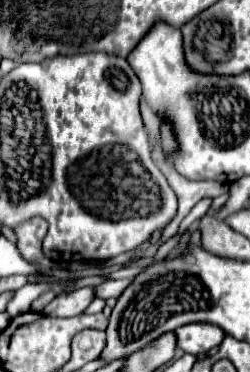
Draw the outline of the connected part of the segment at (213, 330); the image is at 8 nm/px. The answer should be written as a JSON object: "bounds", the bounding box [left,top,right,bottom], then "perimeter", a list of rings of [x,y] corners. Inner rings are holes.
{"bounds":[175,324,225,354],"perimeter":[[[189,324],[189,326],[181,326],[175,330],[175,338],[177,338],[177,346],[183,352],[189,354],[205,354],[209,350],[213,350],[215,346],[221,344],[221,338],[225,336],[225,332],[219,326],[213,324]]]}

